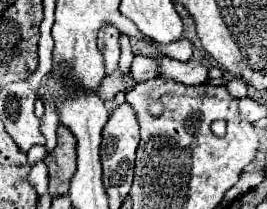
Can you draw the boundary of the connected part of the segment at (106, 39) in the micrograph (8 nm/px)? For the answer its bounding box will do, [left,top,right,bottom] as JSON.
[98,24,120,72]

